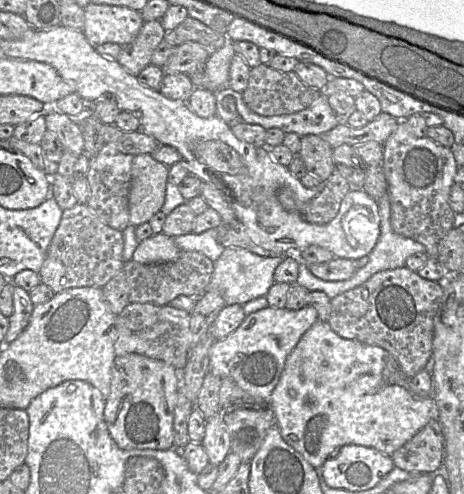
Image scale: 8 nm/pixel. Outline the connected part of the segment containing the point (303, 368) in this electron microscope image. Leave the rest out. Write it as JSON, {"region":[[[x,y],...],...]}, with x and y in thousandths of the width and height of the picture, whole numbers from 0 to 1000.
{"region":[[[683,648],[623,715],[582,808],[591,852],[612,893],[677,947],[748,899],[808,907],[843,923],[929,848],[938,848],[931,802],[894,798],[856,729],[830,706],[733,682],[705,650]]]}

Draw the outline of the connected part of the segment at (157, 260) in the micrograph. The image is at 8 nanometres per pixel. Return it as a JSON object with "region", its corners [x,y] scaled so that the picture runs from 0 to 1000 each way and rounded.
{"region":[[[349,470],[304,488],[284,526],[304,534],[349,534],[381,524],[390,510],[375,490],[375,480]]]}

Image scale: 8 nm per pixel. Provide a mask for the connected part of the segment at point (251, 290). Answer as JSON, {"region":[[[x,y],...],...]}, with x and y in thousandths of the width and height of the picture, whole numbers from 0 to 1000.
{"region":[[[494,498],[461,528],[461,549],[446,589],[470,591],[487,617],[524,617],[528,638],[534,640],[580,619],[573,595],[593,573],[591,551],[610,522],[612,516],[565,520],[526,502]]]}

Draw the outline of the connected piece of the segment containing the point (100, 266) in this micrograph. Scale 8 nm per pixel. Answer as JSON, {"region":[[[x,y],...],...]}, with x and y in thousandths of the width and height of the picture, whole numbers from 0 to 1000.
{"region":[[[166,411],[157,421],[136,425],[131,447],[106,494],[95,530],[82,553],[88,573],[108,581],[119,595],[149,583],[220,583],[265,547],[272,532],[265,524],[265,504],[265,470],[228,455],[188,415]]]}

